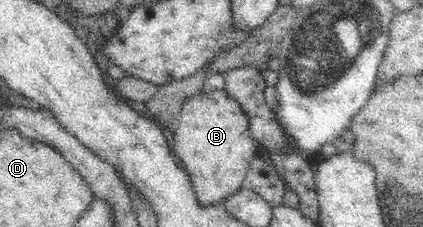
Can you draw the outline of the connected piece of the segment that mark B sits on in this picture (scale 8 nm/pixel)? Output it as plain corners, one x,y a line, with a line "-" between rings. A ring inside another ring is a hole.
226,88
204,89
182,104
172,125
173,154
182,160
203,204
223,202
228,194
245,185
248,164
259,155
249,129
249,120
241,101
228,94

